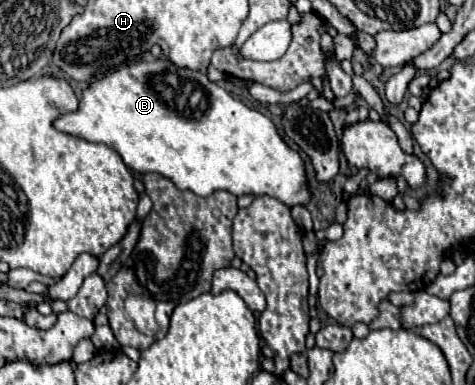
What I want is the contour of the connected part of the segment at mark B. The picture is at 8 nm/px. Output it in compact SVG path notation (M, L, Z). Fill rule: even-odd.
M167 58L125 64L101 78L95 78L83 92L79 110L55 120L55 128L87 142L105 144L123 158L127 168L143 174L161 174L179 190L191 190L197 196L211 196L217 190L225 190L235 196L273 196L289 208L307 206L311 200L303 158L287 146L279 136L277 126L267 116L235 100L205 74L177 68Z

